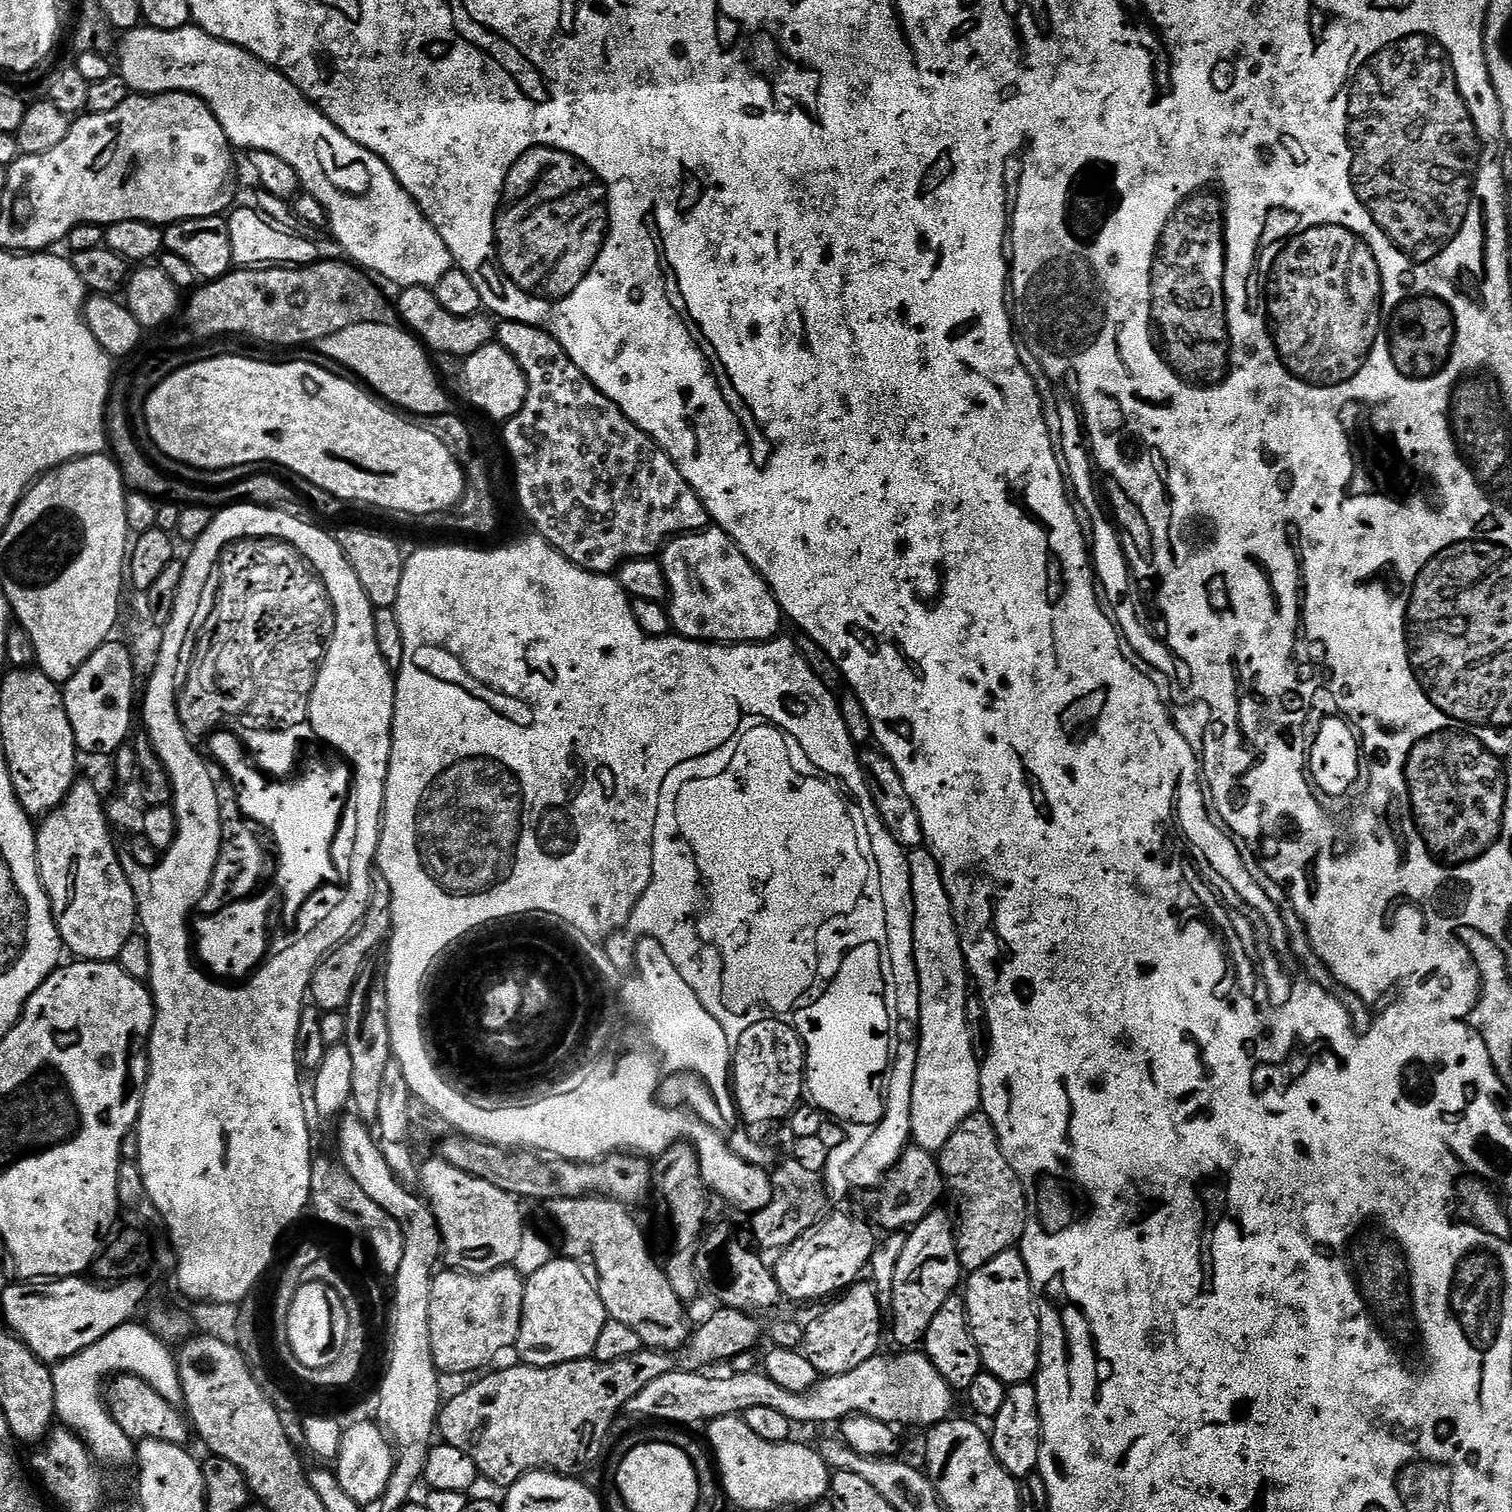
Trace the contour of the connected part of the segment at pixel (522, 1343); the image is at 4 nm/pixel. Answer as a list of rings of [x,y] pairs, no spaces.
[[[553,1258],[525,1279],[520,1333],[514,1345],[514,1352],[523,1363],[549,1368],[562,1362],[586,1360],[598,1346],[598,1334],[602,1334],[602,1326],[609,1320],[608,1311],[602,1306],[589,1273],[579,1267],[583,1268],[575,1260]]]

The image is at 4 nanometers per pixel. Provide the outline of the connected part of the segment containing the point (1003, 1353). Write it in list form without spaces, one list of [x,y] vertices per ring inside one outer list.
[[[1019,1251],[998,1254],[967,1280],[962,1299],[983,1371],[1009,1386],[1029,1383],[1040,1367],[1040,1317],[1036,1315],[1032,1283]]]

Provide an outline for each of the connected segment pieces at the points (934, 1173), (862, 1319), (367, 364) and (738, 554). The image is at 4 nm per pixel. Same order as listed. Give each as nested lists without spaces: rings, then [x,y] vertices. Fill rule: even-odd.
[[[915,1146],[904,1149],[900,1160],[892,1167],[879,1188],[880,1193],[869,1206],[866,1216],[877,1229],[885,1228],[885,1233],[888,1234],[903,1233],[911,1229],[913,1224],[922,1222],[922,1218],[926,1218],[926,1214],[930,1214],[939,1205],[936,1203],[939,1202],[940,1195],[945,1195],[946,1192],[944,1175],[940,1173],[937,1157]]]
[[[857,1282],[831,1302],[825,1303],[825,1308],[809,1324],[803,1325],[804,1357],[821,1377],[847,1374],[881,1351],[879,1299],[881,1297],[871,1283]]]
[[[396,324],[346,326],[346,330],[338,330],[338,334],[330,334],[319,340],[319,348],[326,359],[333,360],[328,362],[349,368],[344,370],[363,381],[377,397],[383,398],[397,409],[405,408],[400,410],[412,412],[408,414],[413,417],[437,416],[449,411],[449,393],[436,375],[425,345],[403,327]]]
[[[709,526],[699,532],[672,537],[664,545],[659,562],[668,583],[666,607],[675,635],[685,640],[759,644],[773,639],[779,633],[776,631],[780,628],[782,613],[775,594],[768,589],[764,577],[744,557],[739,546],[721,528]]]

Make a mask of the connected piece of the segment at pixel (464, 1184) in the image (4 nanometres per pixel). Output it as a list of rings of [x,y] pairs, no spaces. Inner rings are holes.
[[[442,1158],[435,1159],[419,1165],[418,1185],[440,1227],[443,1267],[481,1276],[514,1265],[518,1245],[526,1231],[520,1213],[521,1201],[482,1178],[458,1170]]]

